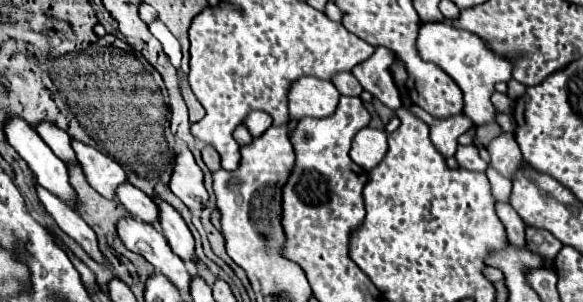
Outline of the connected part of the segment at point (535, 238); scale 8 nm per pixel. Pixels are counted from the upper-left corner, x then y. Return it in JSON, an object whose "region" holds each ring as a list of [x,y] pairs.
{"region":[[[526,227],[526,247],[530,247],[532,253],[540,255],[544,261],[550,263],[562,249],[562,243],[548,231],[542,231],[536,227]]]}

